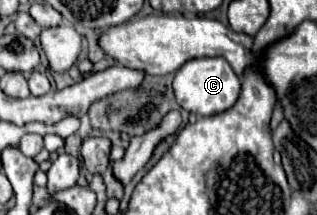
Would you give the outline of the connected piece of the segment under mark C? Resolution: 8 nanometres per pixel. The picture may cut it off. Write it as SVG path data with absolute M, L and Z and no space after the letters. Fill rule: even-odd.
M223 57L191 59L175 73L173 91L175 91L177 103L185 111L197 113L201 117L209 117L209 115L215 115L215 113L223 113L223 111L227 111L235 105L239 91L241 91L241 81Z

